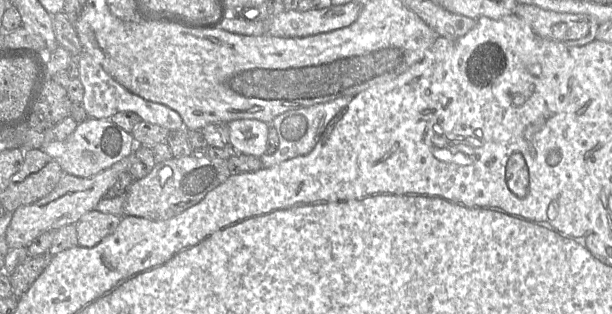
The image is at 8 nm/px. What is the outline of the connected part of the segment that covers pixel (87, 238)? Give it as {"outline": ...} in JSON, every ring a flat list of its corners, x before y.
{"outline":[[92,210,83,215,75,224,78,245,93,247,111,235,118,227,123,216,106,214]]}

